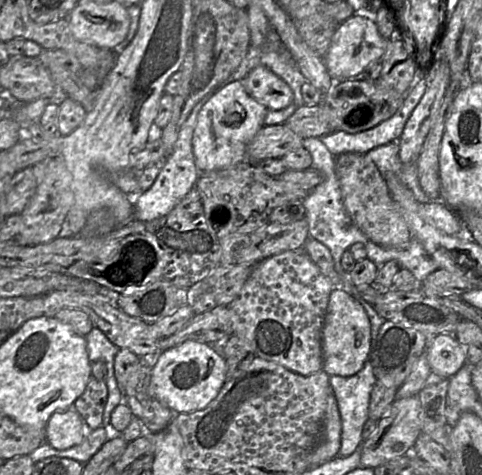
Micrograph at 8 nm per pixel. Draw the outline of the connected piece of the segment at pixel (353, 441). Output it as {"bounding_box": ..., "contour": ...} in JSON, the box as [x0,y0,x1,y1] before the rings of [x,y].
{"bounding_box":[329,358,376,457],"contour":[[[368,358],[363,368],[353,376],[329,376],[342,422],[341,457],[353,454],[364,441],[362,431],[369,419],[370,397],[376,381],[372,361]]]}

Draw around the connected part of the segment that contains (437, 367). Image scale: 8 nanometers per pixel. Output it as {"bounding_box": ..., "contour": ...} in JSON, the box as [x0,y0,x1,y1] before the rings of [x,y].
{"bounding_box":[426,334,466,378],"contour":[[[439,334],[428,339],[426,355],[431,372],[451,378],[466,363],[466,351],[452,334]]]}

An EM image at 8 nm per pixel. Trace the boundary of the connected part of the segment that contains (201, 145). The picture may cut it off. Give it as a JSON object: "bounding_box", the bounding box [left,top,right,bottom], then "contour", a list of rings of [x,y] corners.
{"bounding_box":[192,81,268,174],"contour":[[[241,81],[224,83],[199,111],[192,138],[195,166],[200,174],[245,162],[246,147],[264,126],[268,109],[247,94]]]}

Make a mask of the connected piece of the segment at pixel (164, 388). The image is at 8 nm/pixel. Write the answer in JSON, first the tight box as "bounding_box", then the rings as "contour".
{"bounding_box":[149,340,226,414],"contour":[[[187,340],[155,356],[149,394],[175,414],[192,413],[206,408],[226,380],[225,357],[220,356],[210,344]]]}

